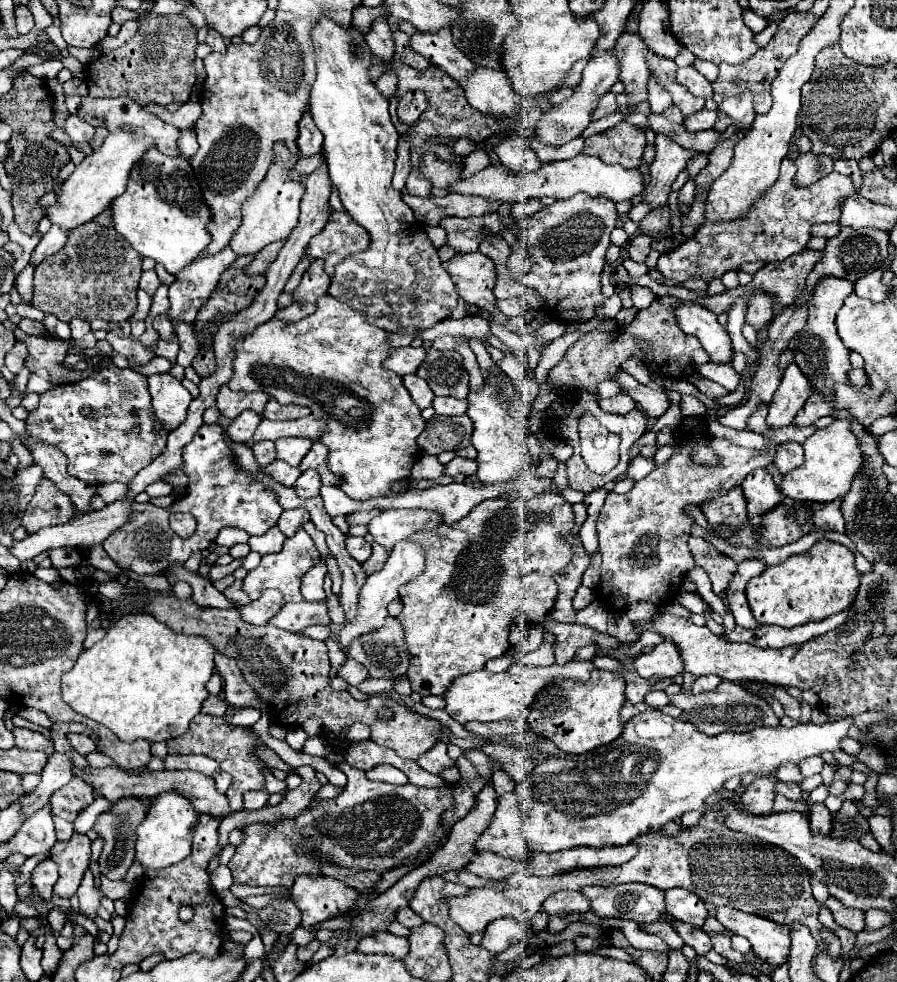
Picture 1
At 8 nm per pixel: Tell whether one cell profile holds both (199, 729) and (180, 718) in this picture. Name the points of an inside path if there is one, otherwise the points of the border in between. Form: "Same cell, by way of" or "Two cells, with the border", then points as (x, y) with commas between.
Two cells, with the border (166, 742), (168, 740), (171, 740), (172, 738), (183, 736), (188, 731), (191, 721), (200, 713)

